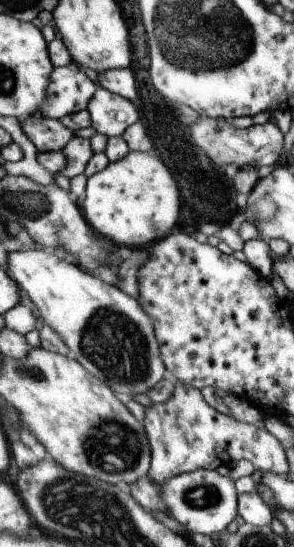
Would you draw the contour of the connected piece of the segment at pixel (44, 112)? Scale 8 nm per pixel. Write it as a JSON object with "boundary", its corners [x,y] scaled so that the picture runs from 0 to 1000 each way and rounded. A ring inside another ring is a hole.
{"boundary":[[[255,115],[180,128],[177,154],[133,212],[207,219],[299,199],[333,159]]]}

